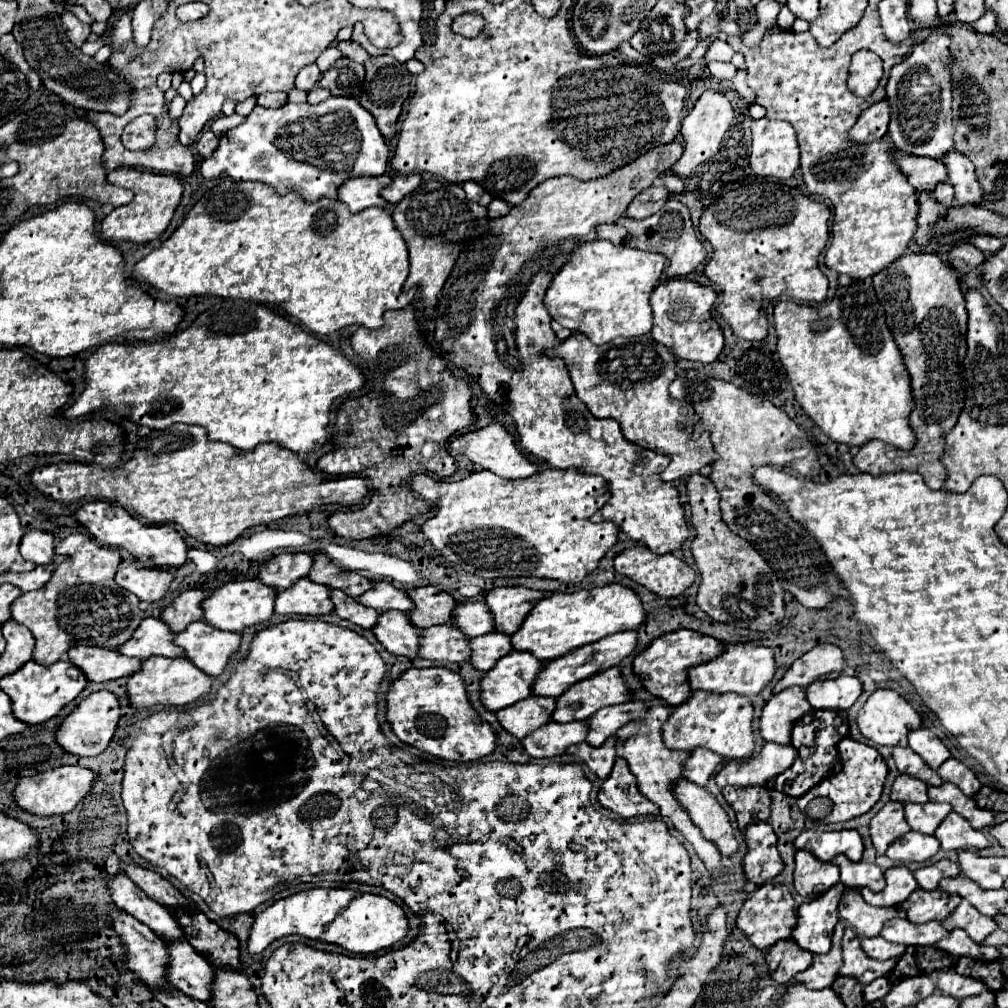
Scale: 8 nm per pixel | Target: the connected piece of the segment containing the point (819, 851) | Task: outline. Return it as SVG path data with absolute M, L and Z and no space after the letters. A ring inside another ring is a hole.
M806 830L796 838L796 848L814 854L820 862L830 862L838 854L848 856L852 862L860 862L864 854L864 842L858 830L840 832L814 832Z

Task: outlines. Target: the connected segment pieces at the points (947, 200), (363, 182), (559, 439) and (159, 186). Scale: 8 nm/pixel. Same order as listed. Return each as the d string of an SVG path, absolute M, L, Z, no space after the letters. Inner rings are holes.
M940 182L940 184L936 184L934 196L936 196L936 200L938 200L944 208L950 208L952 202L954 202L954 188L952 188L952 184L950 184L950 182Z
M382 174L380 178L352 178L352 182L344 182L344 186L340 186L340 200L348 204L352 214L362 212L370 206L392 210L394 204L388 204L380 196L380 192L390 184L392 178L386 174Z
M674 140L596 180L582 182L560 176L542 182L528 196L534 198L534 204L550 204L550 214L546 212L542 222L536 222L534 216L534 226L542 226L542 234L530 236L532 240L526 246L498 242L494 234L480 248L464 250L442 288L434 316L436 352L466 372L490 402L502 406L514 418L522 448L552 468L580 466L584 474L602 476L610 484L612 498L604 504L600 516L656 554L678 550L690 536L674 484L658 478L670 458L628 442L616 420L592 416L576 398L564 362L542 358L542 350L558 344L542 298L556 270L554 262L566 262L574 242L594 240L600 222L616 222L628 202L664 170L670 170L680 154L682 144Z
M114 168L112 172L108 172L108 182L128 188L134 192L134 200L126 206L114 208L100 224L100 238L104 242L150 242L154 238L158 238L170 224L172 214L176 210L176 206L180 204L180 196L182 196L182 184L176 176L170 174L156 174L156 172L142 172L142 170L134 170L134 168Z

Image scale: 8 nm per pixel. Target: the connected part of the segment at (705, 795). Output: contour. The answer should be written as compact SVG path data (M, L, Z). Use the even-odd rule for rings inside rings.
M682 778L676 784L674 792L676 792L680 804L684 806L684 810L690 814L692 822L702 830L704 838L718 844L722 856L726 856L726 858L734 856L738 850L738 842L732 834L728 814L714 800L714 796L706 788L696 786L696 784L688 782L686 778Z

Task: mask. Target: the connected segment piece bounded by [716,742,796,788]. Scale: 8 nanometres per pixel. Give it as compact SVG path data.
M764 744L758 756L738 762L728 762L718 774L716 784L724 786L766 786L770 778L788 770L796 760L794 746L780 744Z

